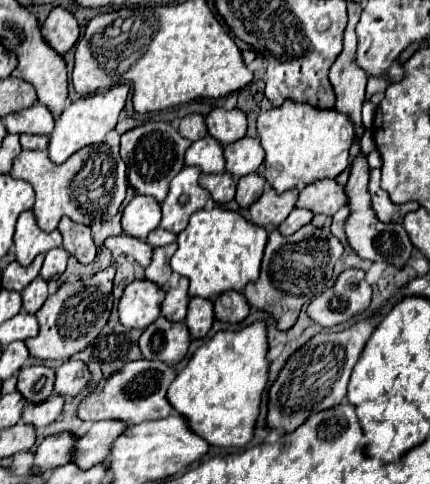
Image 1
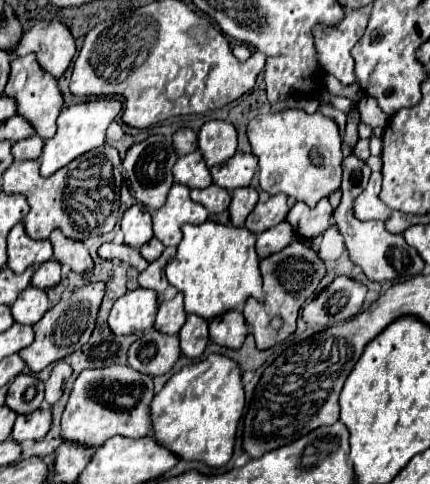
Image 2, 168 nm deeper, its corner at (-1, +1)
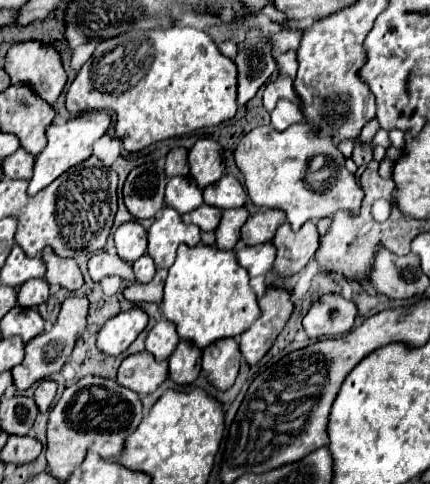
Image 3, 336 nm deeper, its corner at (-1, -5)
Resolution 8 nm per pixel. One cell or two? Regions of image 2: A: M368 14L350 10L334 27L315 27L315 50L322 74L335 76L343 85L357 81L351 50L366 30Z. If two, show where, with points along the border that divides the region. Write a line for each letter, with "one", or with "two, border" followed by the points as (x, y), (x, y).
A: one

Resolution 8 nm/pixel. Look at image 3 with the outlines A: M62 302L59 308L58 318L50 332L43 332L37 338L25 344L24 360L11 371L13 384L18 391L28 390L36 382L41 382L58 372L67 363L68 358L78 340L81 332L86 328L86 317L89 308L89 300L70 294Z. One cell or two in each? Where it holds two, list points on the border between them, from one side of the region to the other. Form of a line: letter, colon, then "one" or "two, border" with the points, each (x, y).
A: one

